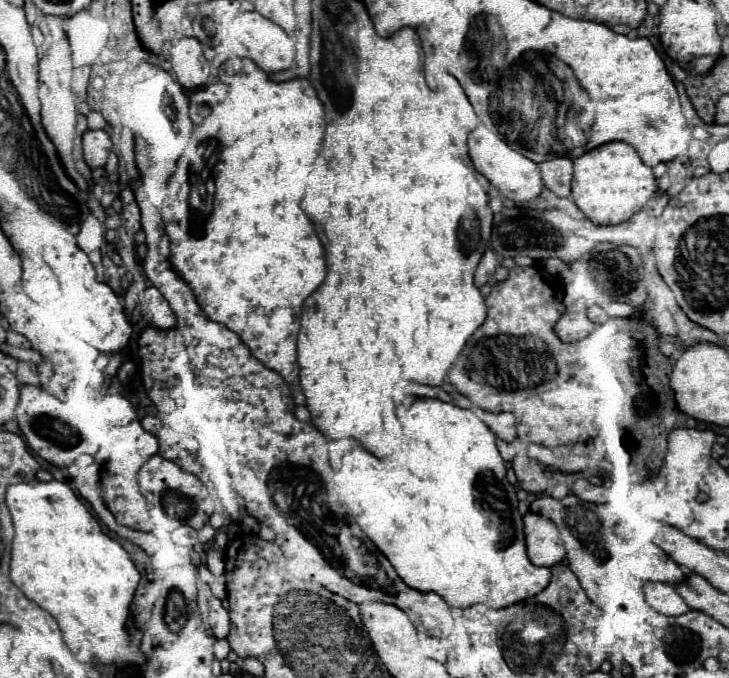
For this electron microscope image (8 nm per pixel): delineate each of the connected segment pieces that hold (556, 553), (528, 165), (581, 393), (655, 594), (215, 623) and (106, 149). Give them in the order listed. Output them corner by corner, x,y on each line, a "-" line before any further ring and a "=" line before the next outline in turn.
528,512
524,516
526,524
526,546
528,546
528,558
536,566
552,568
566,558
566,548
560,538
560,532
556,530
556,524
550,518
544,518
542,514
=
484,126
476,128
468,136
468,156
472,158
472,166
476,166
476,172
482,174
490,184
494,184
506,198
516,202
528,202
534,200
542,190
542,174
538,164
522,156
520,152
512,150
502,138
492,136
=
514,266
508,270
508,278
492,284
492,292
486,298
488,318
472,334
460,358
456,360
448,380
454,390
470,398
478,408
486,412
512,412
518,418
518,438
522,442
534,442
548,448
560,444
586,442
596,436
594,414
592,414
592,394
590,394
590,376
598,374
598,350
604,350
602,324
596,330
578,342
562,342
554,334
554,322
562,316
562,292
556,290
550,282
544,280
542,272
534,266
=
662,582
646,584
646,602
664,616
680,616
686,610
690,610
684,598
676,594
676,588
672,584
662,584
=
210,600
210,612
206,616
206,626
212,630
214,638
226,638
228,636
228,610
222,606
220,600
=
88,130
84,134
84,156
90,168
106,166
110,150
112,150
112,138
104,130

